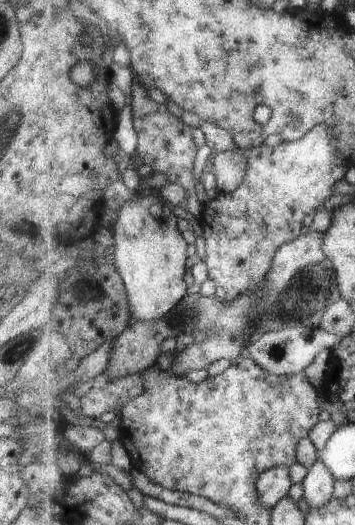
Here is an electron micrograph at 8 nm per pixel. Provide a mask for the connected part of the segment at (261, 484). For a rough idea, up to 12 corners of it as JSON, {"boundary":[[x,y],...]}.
{"boundary":[[277,466],[257,482],[258,505],[275,509],[289,497],[291,469]]}

